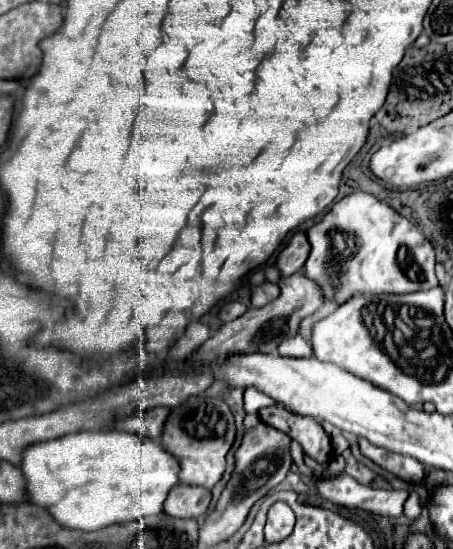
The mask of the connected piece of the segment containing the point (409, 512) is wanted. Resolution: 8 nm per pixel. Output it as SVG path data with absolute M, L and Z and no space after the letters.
M412 491L412 493L410 493L410 497L408 497L408 501L406 501L406 505L404 505L404 515L406 515L408 519L418 519L418 517L420 517L420 513L422 513L420 497L418 497L418 493L416 493L416 491Z

